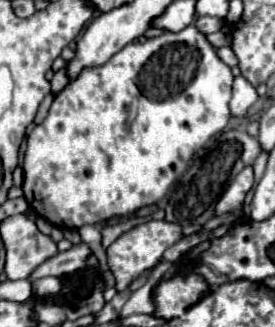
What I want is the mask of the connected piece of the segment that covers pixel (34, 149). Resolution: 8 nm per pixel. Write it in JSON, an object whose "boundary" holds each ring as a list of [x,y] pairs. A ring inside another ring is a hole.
{"boundary":[[[190,24],[188,28],[184,28],[180,32],[162,32],[160,36],[148,38],[144,42],[130,42],[118,54],[114,54],[110,58],[110,62],[106,62],[104,66],[98,66],[94,70],[84,70],[74,82],[70,82],[60,94],[56,94],[44,122],[32,128],[32,132],[26,140],[26,152],[22,158],[24,198],[28,200],[30,208],[38,216],[42,216],[44,220],[48,220],[54,226],[60,224],[62,228],[80,228],[84,224],[100,224],[112,216],[128,216],[142,206],[162,200],[164,194],[168,192],[168,188],[182,176],[182,172],[186,170],[194,152],[200,150],[214,134],[222,132],[224,126],[228,124],[228,120],[230,120],[228,102],[232,98],[232,80],[234,80],[234,76],[232,76],[230,66],[220,60],[220,56],[216,54],[216,48],[206,40],[206,36],[194,24]]]}

